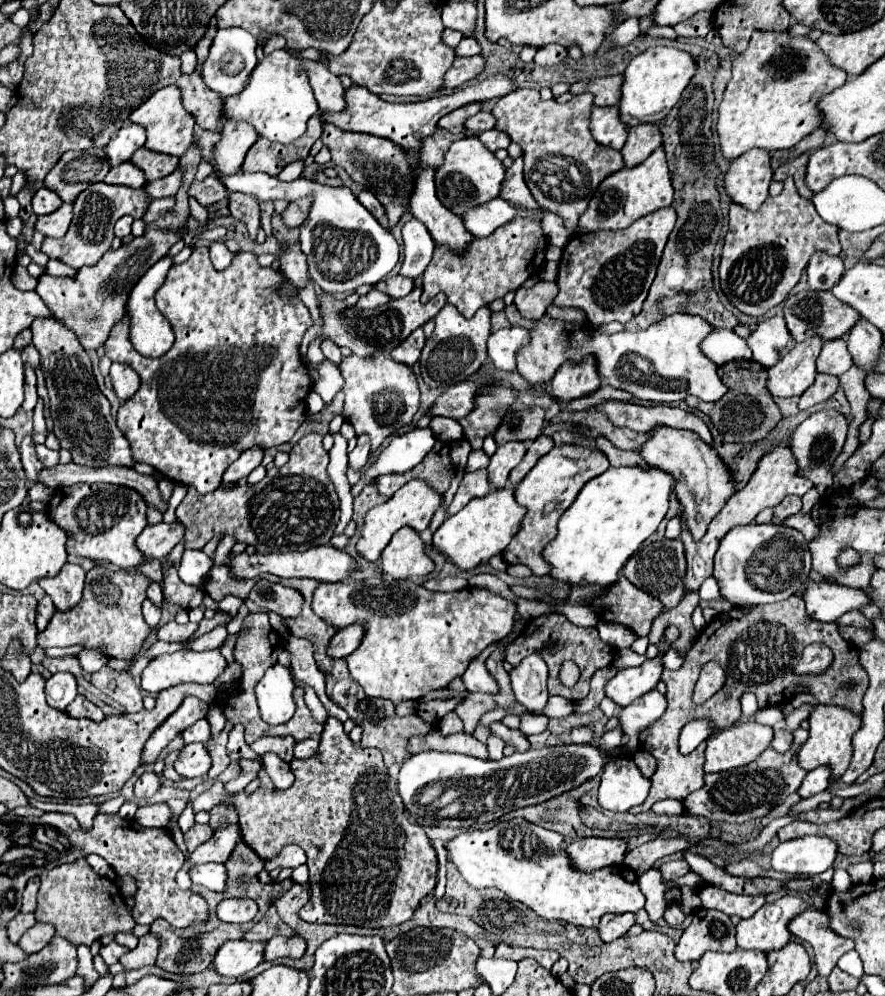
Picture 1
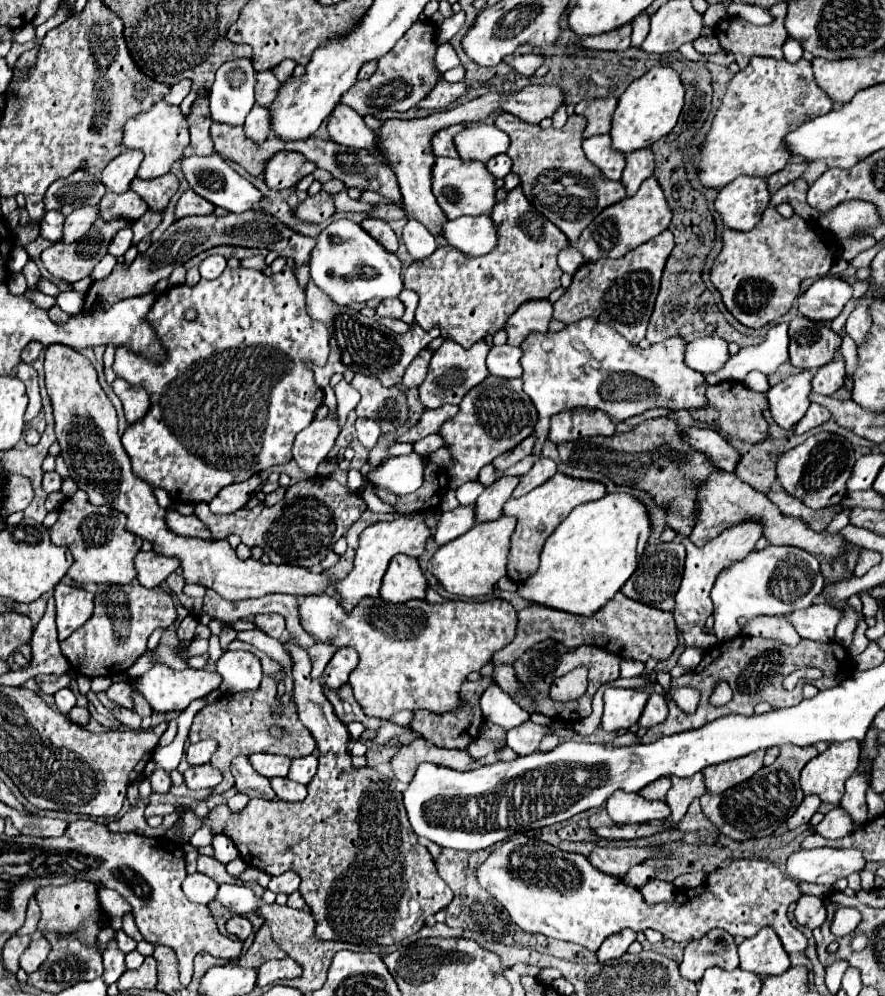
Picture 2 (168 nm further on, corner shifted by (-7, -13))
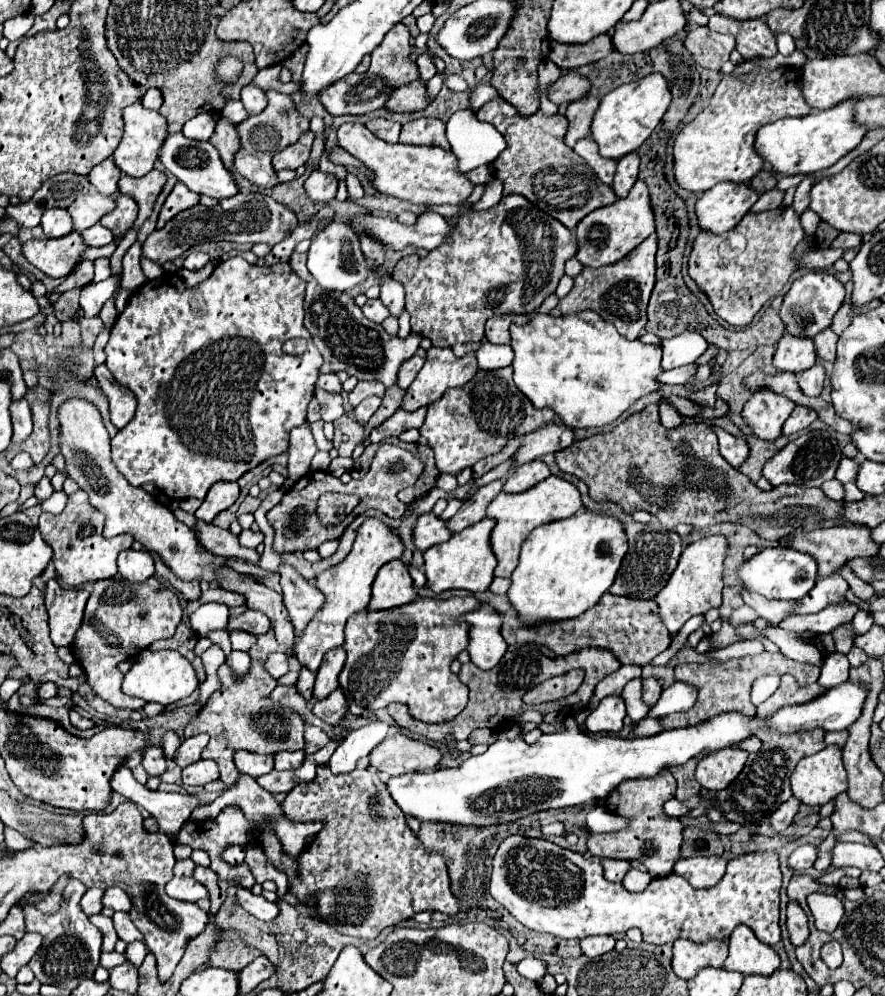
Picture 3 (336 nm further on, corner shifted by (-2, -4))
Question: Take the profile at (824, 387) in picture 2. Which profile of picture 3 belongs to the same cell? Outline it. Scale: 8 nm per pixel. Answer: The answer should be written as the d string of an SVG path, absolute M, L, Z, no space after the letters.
M816 362L812 366L812 370L806 370L804 374L798 376L798 386L806 396L820 396L822 392L822 384L824 384L824 366L820 362Z

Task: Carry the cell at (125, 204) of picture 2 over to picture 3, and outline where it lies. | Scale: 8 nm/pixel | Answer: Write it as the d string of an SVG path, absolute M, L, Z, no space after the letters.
M122 194L118 196L118 206L116 210L112 210L112 214L106 214L100 224L104 228L108 228L114 236L114 242L120 242L122 236L132 228L136 216L138 216L138 208L136 208L136 202L130 200L130 198L124 198Z

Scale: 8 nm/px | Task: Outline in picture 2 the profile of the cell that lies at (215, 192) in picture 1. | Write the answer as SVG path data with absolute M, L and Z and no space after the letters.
M191 189L185 191L177 203L175 209L175 219L179 217L189 217L189 215L211 215L215 211L215 205L205 201L203 197L195 195Z

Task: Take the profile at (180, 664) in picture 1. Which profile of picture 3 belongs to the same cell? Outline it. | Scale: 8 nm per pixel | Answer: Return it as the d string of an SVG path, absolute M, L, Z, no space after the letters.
M144 650L132 664L132 668L124 674L122 692L134 698L142 698L146 702L160 702L164 706L180 702L188 698L198 688L198 678L192 664L174 650Z

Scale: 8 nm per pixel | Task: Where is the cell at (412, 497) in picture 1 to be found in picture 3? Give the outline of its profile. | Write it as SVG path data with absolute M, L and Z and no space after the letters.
M376 518L364 520L350 554L340 564L336 564L316 576L316 588L324 594L324 602L322 602L322 608L312 618L312 622L302 632L302 636L296 638L296 642L294 642L292 654L300 662L300 666L316 672L320 668L322 656L328 650L332 650L334 646L342 646L344 626L352 614L366 610L366 606L370 602L370 588L372 588L372 582L374 582L378 570L386 562L400 558L402 552L404 552L404 546L402 546L400 538L396 534L392 534L380 520L376 520Z

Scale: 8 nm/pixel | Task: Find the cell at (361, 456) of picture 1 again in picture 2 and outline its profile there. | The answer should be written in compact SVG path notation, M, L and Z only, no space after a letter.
M361 417L357 419L357 437L367 451L371 451L377 445L379 435L381 435L379 425L373 419L361 419Z

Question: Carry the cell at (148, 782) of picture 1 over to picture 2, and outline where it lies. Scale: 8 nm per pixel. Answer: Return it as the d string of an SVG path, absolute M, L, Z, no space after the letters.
M157 769L157 771L149 777L149 781L151 781L151 787L153 787L155 793L167 793L169 787L171 787L171 779L169 779L169 775L167 775L163 769Z

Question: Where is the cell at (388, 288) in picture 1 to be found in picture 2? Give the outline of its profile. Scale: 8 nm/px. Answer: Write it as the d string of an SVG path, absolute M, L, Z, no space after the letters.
M383 299L377 307L377 317L395 317L401 319L405 313L405 305L401 303L401 299Z

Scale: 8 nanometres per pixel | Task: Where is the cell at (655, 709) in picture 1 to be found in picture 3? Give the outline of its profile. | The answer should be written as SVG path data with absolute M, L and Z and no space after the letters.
M654 676L642 680L642 694L644 694L644 702L646 702L646 704L654 706L654 704L658 702L658 698L660 698L660 694L662 694L662 686L658 684L658 680L656 680Z

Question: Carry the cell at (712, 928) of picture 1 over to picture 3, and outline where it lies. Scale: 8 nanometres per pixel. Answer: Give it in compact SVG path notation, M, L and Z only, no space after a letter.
M680 938L674 942L672 970L682 980L690 980L706 966L720 968L724 964L726 956L728 956L728 944L724 940L694 944L694 942Z

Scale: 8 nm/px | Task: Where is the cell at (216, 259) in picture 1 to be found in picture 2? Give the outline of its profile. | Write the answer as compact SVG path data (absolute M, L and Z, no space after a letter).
M211 255L199 265L199 271L201 271L201 277L205 277L205 279L217 279L225 271L225 267L227 267L227 259L225 257Z

